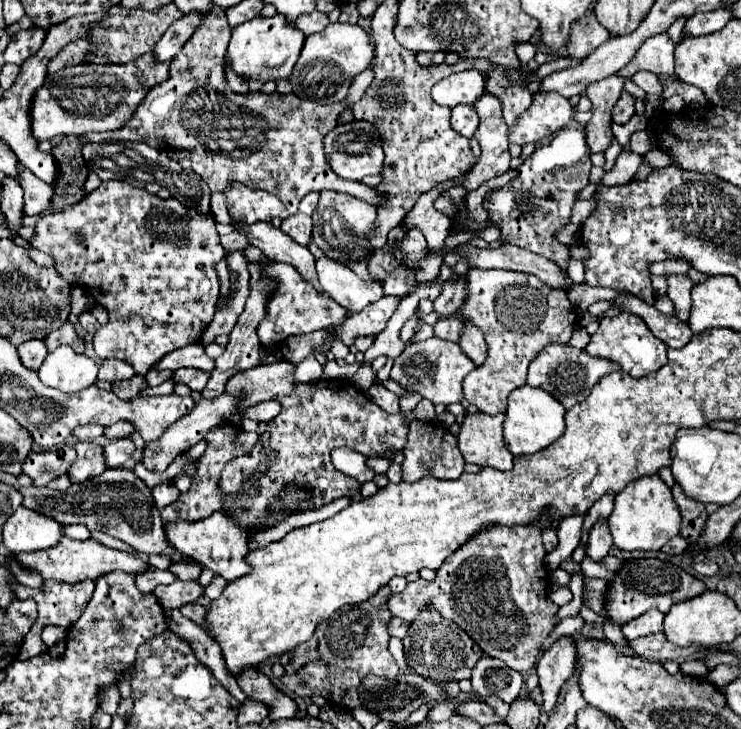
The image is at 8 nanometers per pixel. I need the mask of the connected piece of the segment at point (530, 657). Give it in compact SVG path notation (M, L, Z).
M490 525L460 545L436 571L434 581L418 579L408 583L400 593L400 599L390 599L388 605L392 607L392 615L404 619L406 623L416 621L422 611L438 611L440 617L454 621L462 631L476 639L486 655L502 659L508 663L508 667L526 675L530 669L534 669L544 639L558 625L556 613L560 607L552 605L548 599L548 571L544 567L544 555L546 551L542 545L542 535L536 527Z

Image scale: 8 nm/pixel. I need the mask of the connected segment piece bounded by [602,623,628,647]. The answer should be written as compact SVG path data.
M606 623L606 625L602 625L602 627L604 627L604 635L606 635L606 639L608 639L610 643L628 647L628 639L622 635L620 627L612 627L612 623Z

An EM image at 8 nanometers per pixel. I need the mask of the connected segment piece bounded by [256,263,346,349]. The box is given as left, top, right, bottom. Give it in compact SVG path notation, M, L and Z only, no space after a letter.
M268 263L264 267L264 273L276 283L276 287L272 291L272 297L268 299L266 315L256 329L262 347L278 349L280 343L286 341L288 337L306 335L316 329L328 327L332 323L338 323L346 315L344 307L340 307L336 301L320 299L316 289L310 283L304 283L304 279L300 279L300 275L296 275L296 271L292 271L292 267L288 267L284 263Z

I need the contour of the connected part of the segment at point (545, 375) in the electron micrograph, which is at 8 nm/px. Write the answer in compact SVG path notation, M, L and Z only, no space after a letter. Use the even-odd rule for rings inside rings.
M550 343L530 363L530 367L528 367L528 383L532 387L540 387L540 389L548 391L566 409L572 409L576 403L584 401L590 395L592 387L598 383L600 377L604 377L604 375L608 375L612 371L618 371L618 369L620 369L618 363L614 363L610 359L602 359L602 357L592 357L584 349Z

